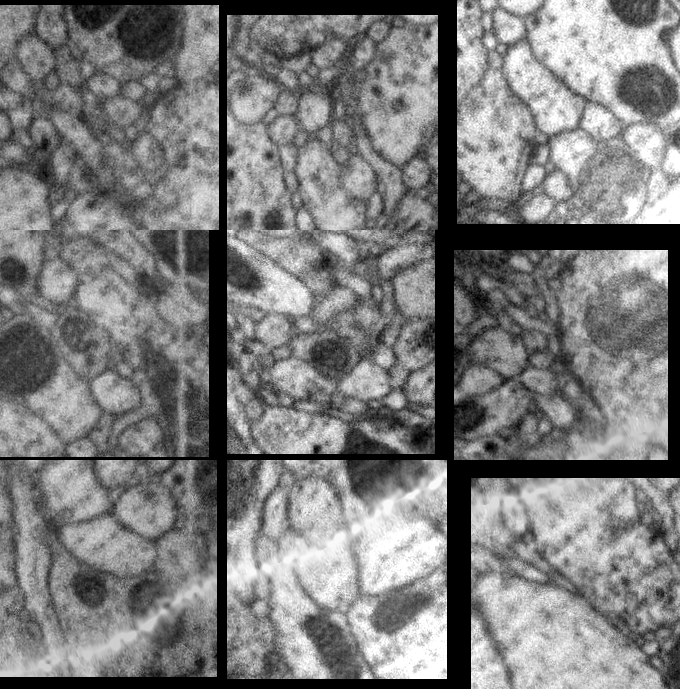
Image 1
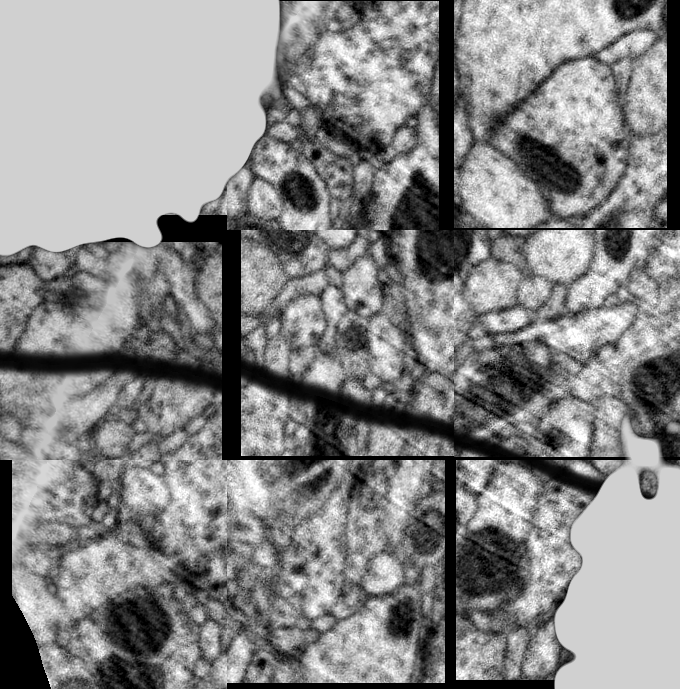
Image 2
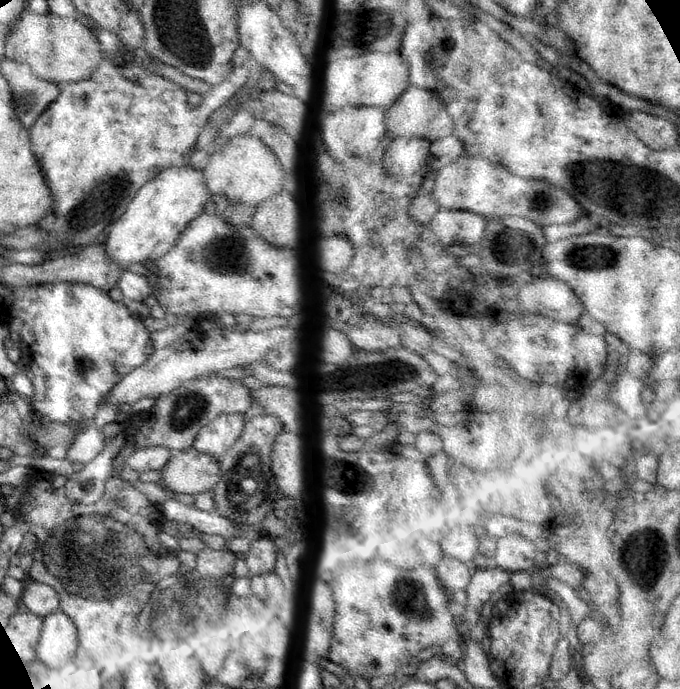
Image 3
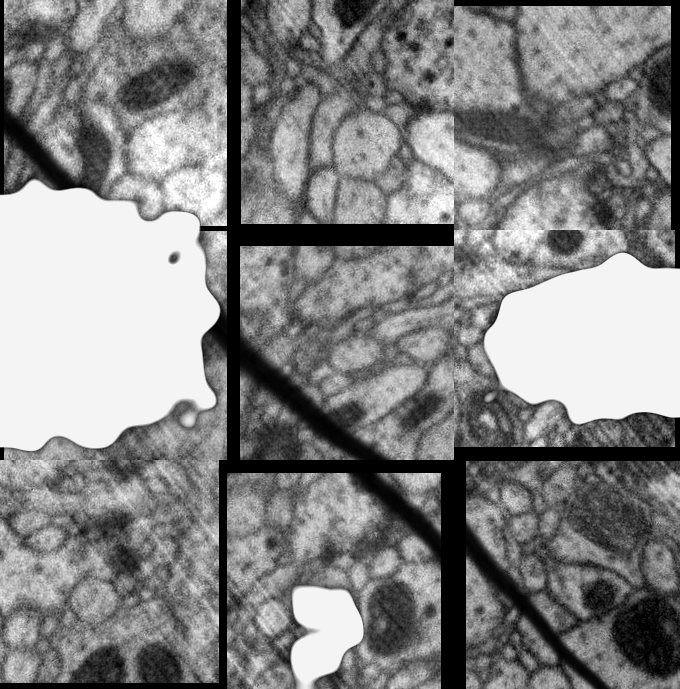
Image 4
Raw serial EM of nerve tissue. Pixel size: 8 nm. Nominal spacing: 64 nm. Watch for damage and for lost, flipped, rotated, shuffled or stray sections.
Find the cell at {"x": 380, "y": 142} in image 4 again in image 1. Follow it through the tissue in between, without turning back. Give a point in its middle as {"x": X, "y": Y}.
{"x": 331, "y": 575}

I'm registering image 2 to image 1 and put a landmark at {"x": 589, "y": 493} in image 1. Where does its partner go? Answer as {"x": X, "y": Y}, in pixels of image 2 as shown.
{"x": 355, "y": 82}

